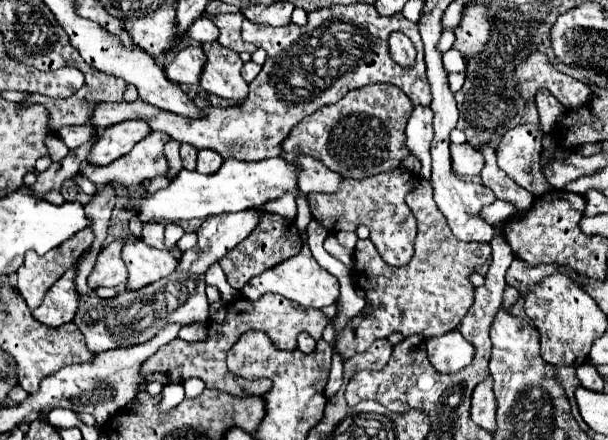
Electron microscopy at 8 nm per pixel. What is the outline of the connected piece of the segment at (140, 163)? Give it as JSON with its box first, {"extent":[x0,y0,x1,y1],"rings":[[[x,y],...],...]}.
{"extent":[79,133,171,187],"rings":[[[151,133],[145,141],[139,141],[125,157],[109,163],[107,167],[85,163],[79,171],[83,177],[91,179],[97,187],[101,185],[123,185],[137,187],[143,181],[152,180],[157,175],[167,175],[167,161],[163,147],[171,137],[167,133]]]}

